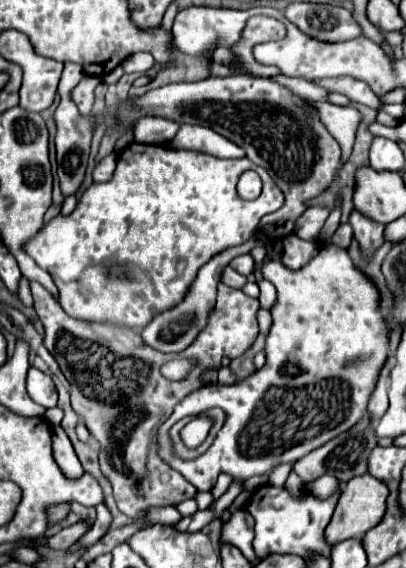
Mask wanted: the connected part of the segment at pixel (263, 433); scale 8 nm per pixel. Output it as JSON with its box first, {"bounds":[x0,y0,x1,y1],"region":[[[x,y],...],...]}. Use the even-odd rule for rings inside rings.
{"bounds":[157,244,389,490],"region":[[[335,244],[323,246],[319,254],[299,270],[291,270],[271,258],[255,264],[255,270],[257,268],[261,270],[263,278],[271,280],[277,288],[277,302],[271,308],[273,324],[265,344],[265,366],[231,386],[209,384],[193,390],[175,406],[173,414],[157,430],[159,458],[181,472],[197,490],[211,490],[217,482],[217,476],[223,472],[241,482],[251,476],[267,474],[271,472],[271,468],[285,462],[295,462],[309,454],[313,448],[319,448],[321,444],[347,432],[365,416],[367,402],[389,356],[389,324],[387,310],[381,306],[381,292],[377,284],[353,264],[345,248],[339,248]],[[211,408],[221,408],[225,412],[225,424],[219,430],[213,446],[203,456],[191,462],[173,458],[167,436],[169,428],[185,416],[197,416]]]}

